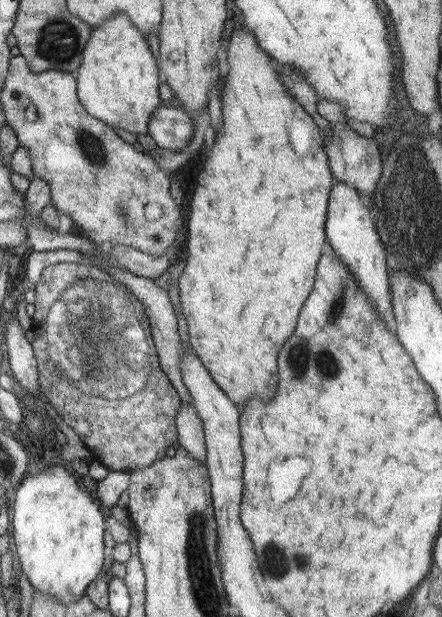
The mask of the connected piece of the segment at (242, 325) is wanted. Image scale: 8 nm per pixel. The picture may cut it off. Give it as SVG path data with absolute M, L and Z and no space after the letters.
M244 26L232 30L227 46L227 74L220 86L220 115L221 128L216 132L212 147L206 154L203 168L197 174L197 185L191 196L190 214L187 218L187 260L184 269L178 277L178 295L182 314L187 324L189 344L196 353L196 357L207 369L212 381L231 399L234 404L244 402L249 397L267 400L275 394L277 382L277 366L275 358L279 354L281 344L291 334L297 318L297 310L301 308L303 300L311 292L316 265L321 256L321 246L325 242L324 222L326 219L326 206L329 200L329 191L334 185L328 158L324 152L320 129L315 122L307 116L306 110L288 93L285 85L280 81L278 70L271 64L271 59L259 46L253 33L245 31Z

